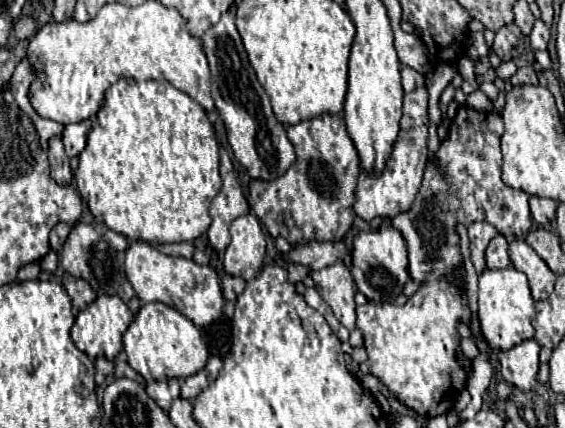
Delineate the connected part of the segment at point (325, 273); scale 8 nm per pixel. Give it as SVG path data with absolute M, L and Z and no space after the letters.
M336 261L330 267L312 271L310 277L314 279L320 297L334 311L336 319L348 331L352 331L356 327L356 305L354 305L354 281L350 269L342 261Z

